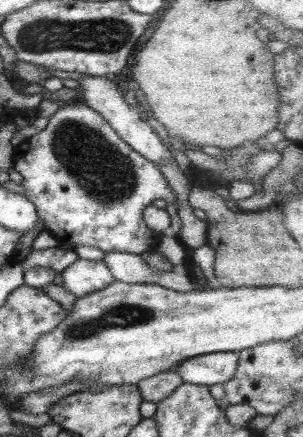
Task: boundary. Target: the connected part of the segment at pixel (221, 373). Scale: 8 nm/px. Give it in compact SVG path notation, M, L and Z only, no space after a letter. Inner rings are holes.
M213 352L181 360L173 366L173 371L183 383L212 386L230 380L236 365L236 352Z

